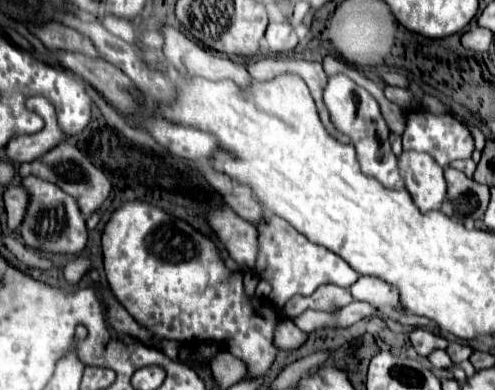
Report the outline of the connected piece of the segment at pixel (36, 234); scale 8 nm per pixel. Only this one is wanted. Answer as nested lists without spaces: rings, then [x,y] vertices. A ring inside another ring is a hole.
[[[27,176],[21,180],[21,186],[29,192],[29,206],[25,218],[19,226],[19,234],[27,248],[35,248],[47,254],[73,254],[77,256],[87,244],[87,228],[85,218],[81,216],[77,202],[65,194],[61,188],[53,186],[35,176]]]

